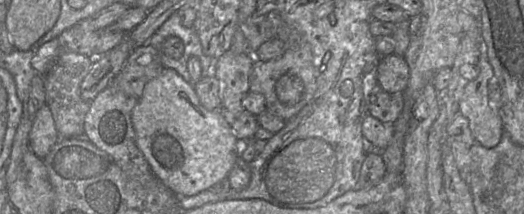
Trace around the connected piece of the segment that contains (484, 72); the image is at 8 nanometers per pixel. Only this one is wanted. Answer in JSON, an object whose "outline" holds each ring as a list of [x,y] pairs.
{"outline":[[[480,39],[479,51],[479,74],[466,85],[459,112],[467,118],[475,142],[485,148],[494,148],[500,141],[503,126],[496,107],[490,103],[488,83],[494,77],[494,71]]]}

